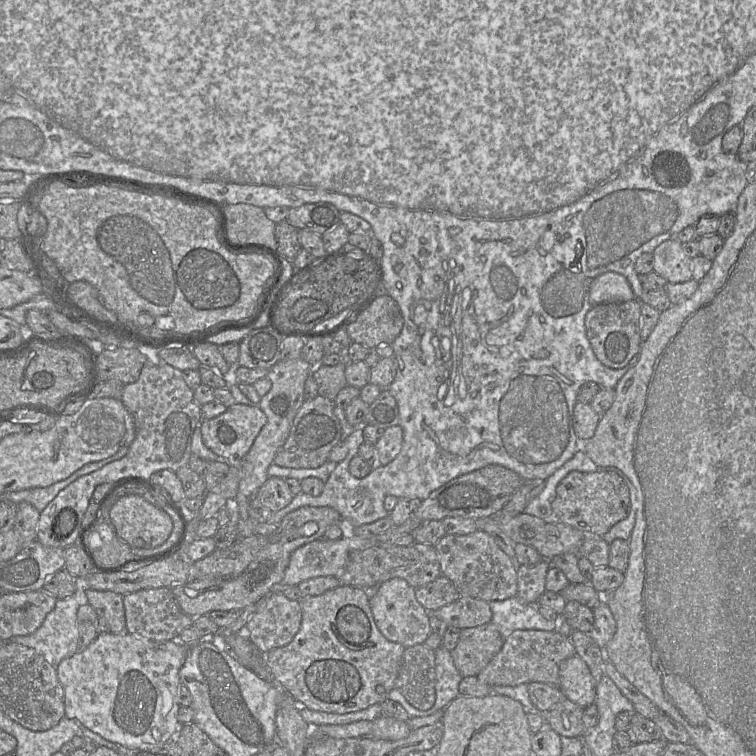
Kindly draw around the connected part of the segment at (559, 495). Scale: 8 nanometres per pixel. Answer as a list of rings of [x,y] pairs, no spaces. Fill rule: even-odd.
[[[571,471],[558,484],[552,502],[556,521],[570,525],[587,535],[603,536],[625,519],[632,508],[630,489],[624,475],[615,472]]]

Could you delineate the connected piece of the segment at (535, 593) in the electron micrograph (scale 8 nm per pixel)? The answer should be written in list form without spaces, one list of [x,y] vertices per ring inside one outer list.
[[[542,560],[534,565],[517,566],[517,596],[523,602],[536,604],[546,591],[546,575],[550,562]]]

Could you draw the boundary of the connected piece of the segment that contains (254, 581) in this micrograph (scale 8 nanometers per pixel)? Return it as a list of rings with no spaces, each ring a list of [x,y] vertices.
[[[305,506],[288,513],[283,520],[272,527],[267,534],[267,544],[258,552],[247,569],[234,578],[206,578],[189,581],[183,585],[176,585],[171,592],[180,609],[191,618],[208,614],[211,611],[243,610],[247,606],[259,602],[277,588],[285,575],[292,553],[299,547],[324,538],[326,530],[333,524],[343,523],[338,511],[330,507]]]

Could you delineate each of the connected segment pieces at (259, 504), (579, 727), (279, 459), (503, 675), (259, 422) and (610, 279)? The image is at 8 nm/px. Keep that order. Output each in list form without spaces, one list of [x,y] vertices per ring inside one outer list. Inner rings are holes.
[[[269,477],[252,499],[252,509],[276,512],[286,507],[294,497],[285,479]]]
[[[565,699],[544,715],[547,725],[559,736],[583,738],[583,713],[584,708]]]
[[[318,395],[305,400],[292,423],[289,436],[277,453],[274,464],[286,468],[315,469],[329,461],[331,450],[343,440],[343,430],[335,415],[335,400]]]
[[[515,630],[504,639],[501,650],[476,676],[488,686],[518,686],[540,682],[559,687],[559,666],[562,661],[576,655],[570,637],[558,631]]]
[[[233,403],[222,414],[211,419],[202,419],[199,426],[205,446],[226,458],[231,466],[231,463],[241,463],[266,422],[267,417],[259,405]]]
[[[606,272],[591,281],[589,300],[594,305],[612,302],[625,302],[636,297],[628,282],[621,274]]]

